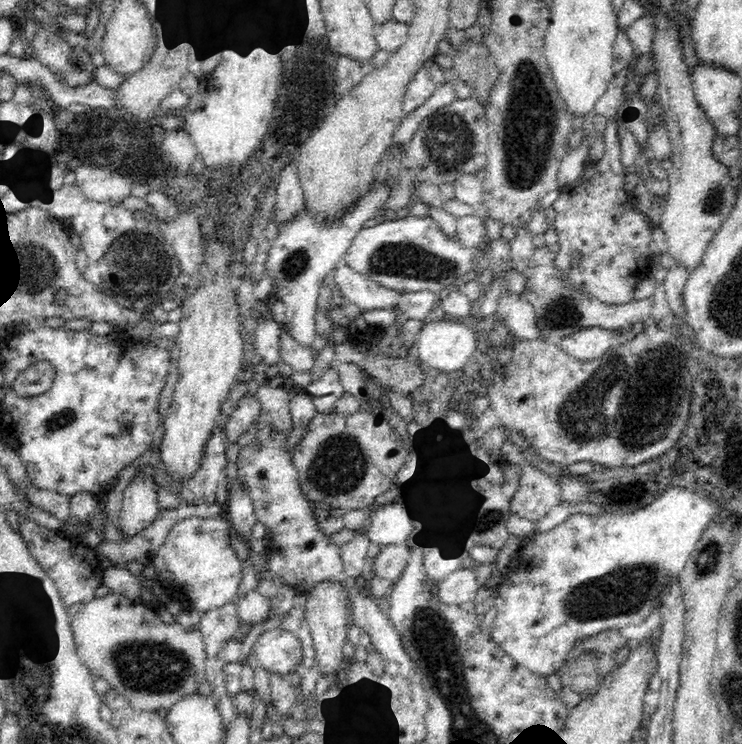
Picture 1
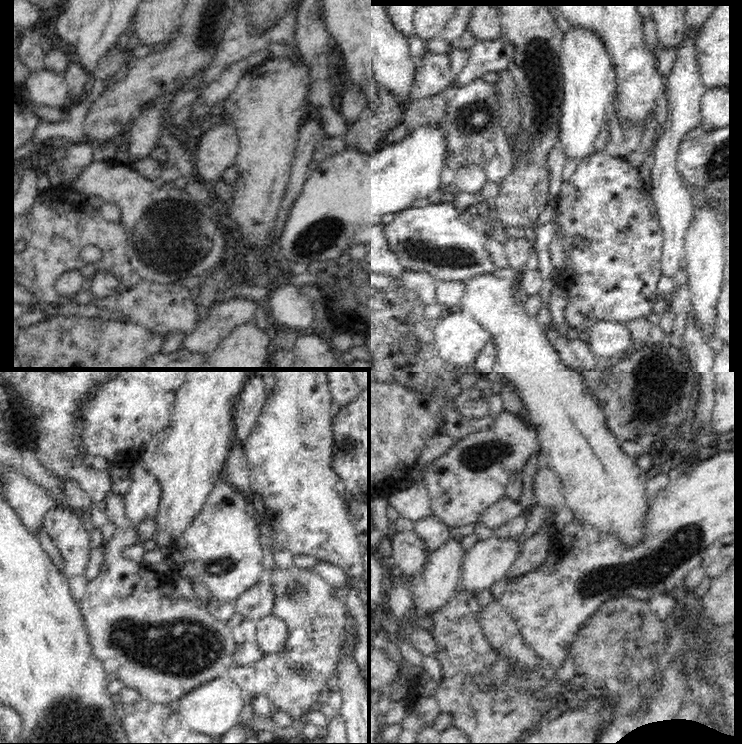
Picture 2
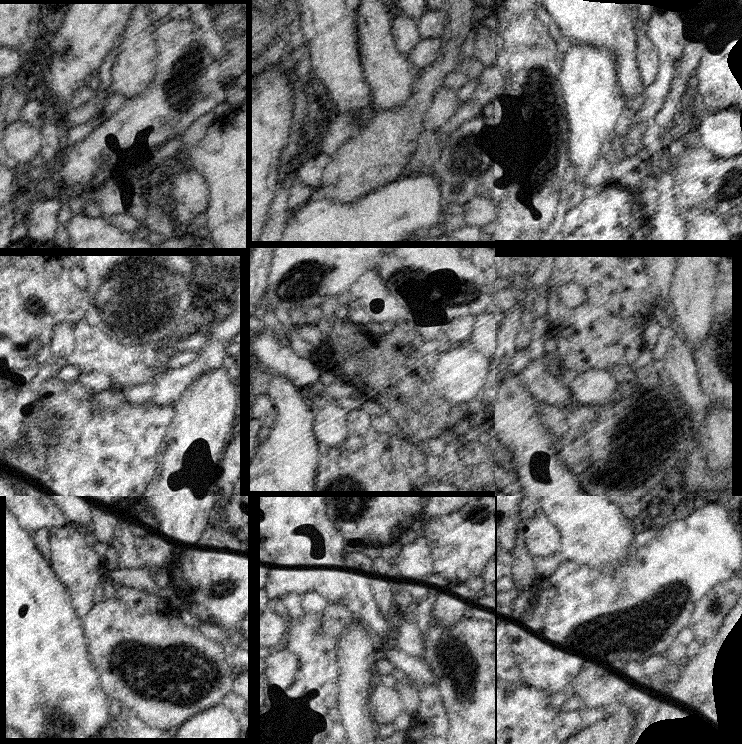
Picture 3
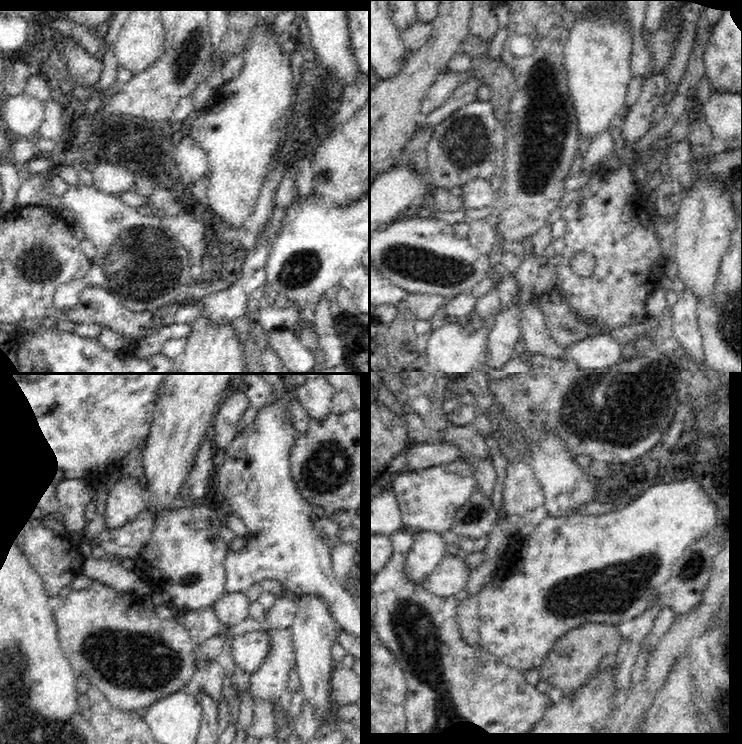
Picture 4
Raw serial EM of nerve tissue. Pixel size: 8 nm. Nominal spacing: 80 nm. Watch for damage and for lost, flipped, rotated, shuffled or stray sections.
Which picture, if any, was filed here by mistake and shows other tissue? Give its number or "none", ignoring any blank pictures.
none

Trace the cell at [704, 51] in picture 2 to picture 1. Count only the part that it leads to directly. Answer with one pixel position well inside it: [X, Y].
[725, 24]

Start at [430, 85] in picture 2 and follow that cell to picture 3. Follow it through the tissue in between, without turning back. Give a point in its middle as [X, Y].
[446, 103]

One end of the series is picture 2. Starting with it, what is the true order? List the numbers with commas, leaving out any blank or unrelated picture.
2, 3, 4, 1

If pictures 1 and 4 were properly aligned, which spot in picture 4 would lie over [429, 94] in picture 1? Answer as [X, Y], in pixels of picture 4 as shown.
[445, 97]

